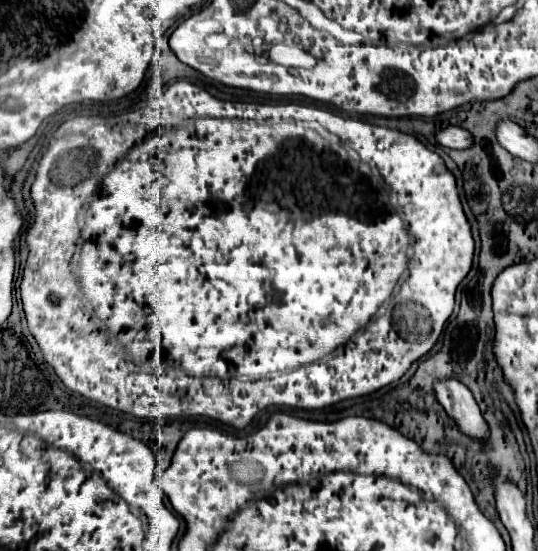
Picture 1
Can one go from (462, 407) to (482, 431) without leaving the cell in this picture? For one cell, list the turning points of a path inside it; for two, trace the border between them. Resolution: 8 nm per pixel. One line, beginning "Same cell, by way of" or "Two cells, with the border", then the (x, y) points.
Same cell, by way of (471, 419)

